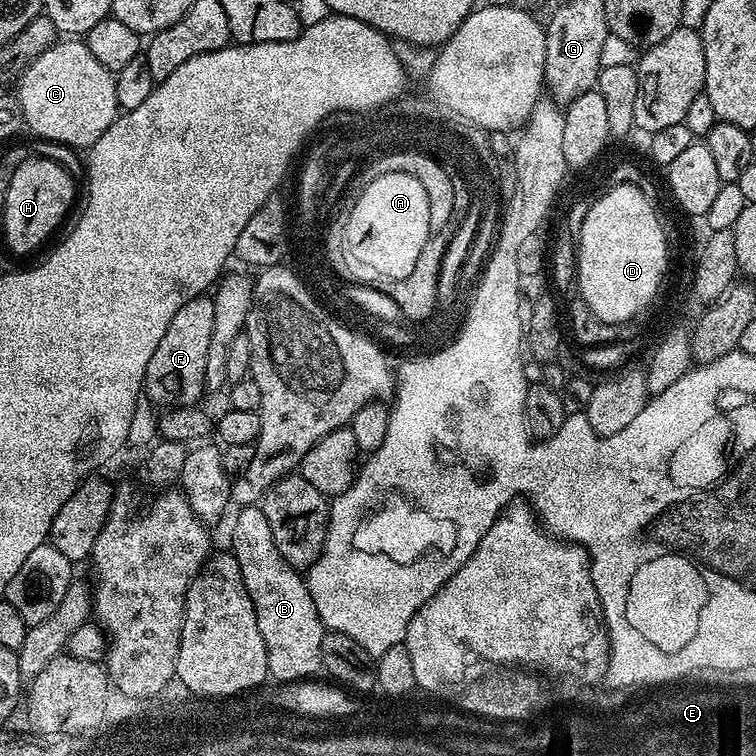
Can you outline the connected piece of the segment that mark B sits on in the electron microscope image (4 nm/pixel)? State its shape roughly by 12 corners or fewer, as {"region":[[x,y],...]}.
{"region":[[263,507],[230,551],[268,675],[315,677],[326,629],[307,579],[278,554]]}

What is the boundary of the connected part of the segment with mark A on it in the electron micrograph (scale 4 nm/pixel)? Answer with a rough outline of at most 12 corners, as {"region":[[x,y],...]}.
{"region":[[382,174],[354,206],[348,254],[413,275],[433,233],[418,178]]}

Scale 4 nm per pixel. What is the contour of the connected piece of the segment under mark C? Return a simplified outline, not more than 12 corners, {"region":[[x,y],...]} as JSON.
{"region":[[80,38],[20,75],[27,131],[91,149],[118,115],[115,75]]}

